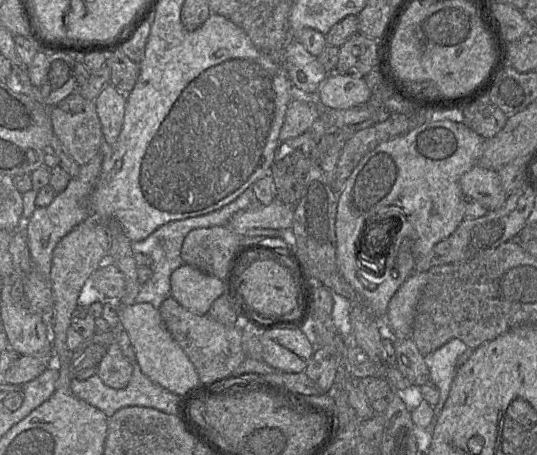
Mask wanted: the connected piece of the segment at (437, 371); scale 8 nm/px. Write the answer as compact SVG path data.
M451 339L436 351L424 356L430 371L430 381L439 388L439 401L433 407L431 423L427 426L433 434L435 425L448 398L456 374L456 361L468 346L460 339Z

